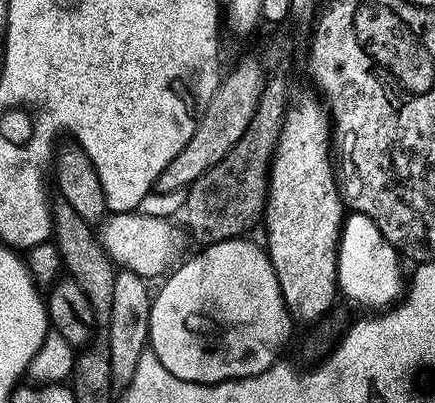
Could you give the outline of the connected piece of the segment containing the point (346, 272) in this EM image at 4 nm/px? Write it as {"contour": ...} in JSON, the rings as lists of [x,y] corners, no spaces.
{"contour":[[[348,212],[339,235],[335,271],[338,277],[337,289],[355,305],[367,311],[383,311],[400,300],[405,289],[405,273],[399,270],[400,254],[387,242],[385,235],[377,231],[369,215]]]}

